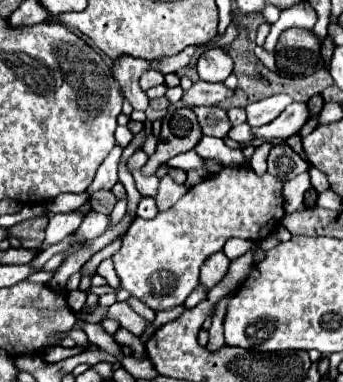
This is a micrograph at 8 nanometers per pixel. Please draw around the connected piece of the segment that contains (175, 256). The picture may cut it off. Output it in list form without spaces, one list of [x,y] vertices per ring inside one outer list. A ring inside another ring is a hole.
[[[223,167],[217,175],[209,175],[209,179],[191,187],[171,209],[159,211],[157,217],[149,221],[137,217],[131,223],[131,227],[123,235],[121,249],[113,255],[121,287],[127,289],[133,297],[141,299],[153,311],[177,307],[197,287],[199,267],[209,255],[221,251],[227,239],[241,237],[249,241],[261,241],[277,229],[283,217],[283,181],[279,177],[271,173],[257,175],[251,167]]]

